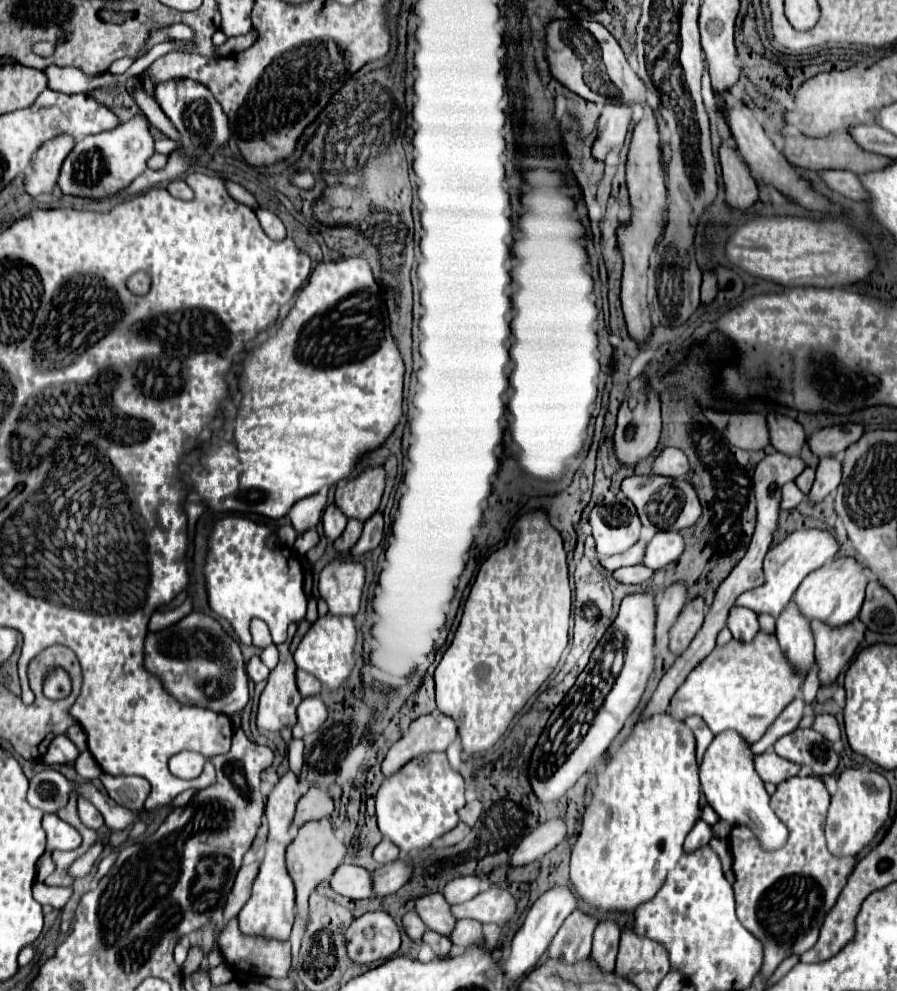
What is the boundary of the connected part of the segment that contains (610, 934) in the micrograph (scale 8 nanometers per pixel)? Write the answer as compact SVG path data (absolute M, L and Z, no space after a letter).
M603 920L595 928L591 956L603 970L613 970L615 968L619 934L621 934L621 930L619 930L617 922L613 922L613 920Z

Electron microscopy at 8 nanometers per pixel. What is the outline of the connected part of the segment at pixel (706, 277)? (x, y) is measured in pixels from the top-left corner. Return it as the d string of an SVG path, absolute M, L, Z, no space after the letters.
M707 270L703 272L703 284L701 284L701 302L703 304L709 304L713 302L717 296L717 276L715 272Z

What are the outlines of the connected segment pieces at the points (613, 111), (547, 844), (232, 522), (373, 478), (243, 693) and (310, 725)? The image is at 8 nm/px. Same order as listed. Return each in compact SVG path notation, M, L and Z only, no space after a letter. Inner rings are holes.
M629 104L603 106L599 128L597 128L597 140L593 142L593 148L591 148L591 154L595 160L605 162L607 154L613 148L619 148L623 144L627 128L631 124L631 116L633 116L633 106Z
M553 818L541 824L539 828L535 828L529 836L525 836L525 840L521 840L517 850L511 854L509 864L515 868L531 864L543 858L549 850L553 850L561 840L565 840L565 836L567 836L565 822L559 818Z
M233 515L220 519L214 526L209 540L209 556L205 564L207 590L211 594L211 608L227 618L239 634L243 644L251 644L249 622L261 618L269 624L275 644L287 640L287 626L299 622L307 612L307 596L303 594L303 566L291 548L267 548L265 540L269 528L255 524L249 518ZM285 552L291 552L285 556Z
M373 466L363 470L357 478L343 482L335 490L335 504L349 518L365 522L377 508L385 488L385 468Z
M191 612L185 616L181 622L161 630L161 632L149 632L145 638L145 666L149 672L157 674L165 688L177 698L183 700L183 704L191 706L201 706L209 708L219 714L239 714L247 702L249 702L249 686L247 686L247 672L245 672L245 662L241 656L241 646L239 642L227 634L221 626L219 620L201 614L201 612ZM193 668L195 674L191 676L187 670Z
M307 696L297 708L297 718L305 734L311 734L327 720L327 708L319 696Z

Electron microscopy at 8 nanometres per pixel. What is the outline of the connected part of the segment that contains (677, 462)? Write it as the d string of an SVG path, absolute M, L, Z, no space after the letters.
M663 448L653 460L653 472L671 478L683 478L689 472L689 460L679 448Z

